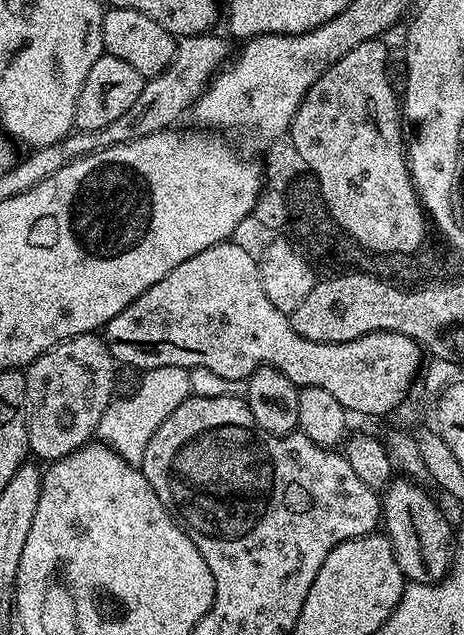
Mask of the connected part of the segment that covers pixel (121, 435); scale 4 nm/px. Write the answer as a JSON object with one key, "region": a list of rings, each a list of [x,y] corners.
{"region":[[[161,366],[149,368],[142,373],[139,385],[132,396],[112,399],[110,406],[101,414],[101,422],[97,433],[98,439],[108,444],[121,458],[131,464],[142,465],[145,446],[149,446],[149,438],[157,434],[157,426],[181,406],[188,396],[192,395],[190,388],[190,374],[188,369],[181,366]]]}

